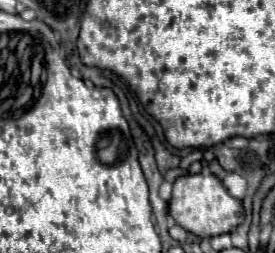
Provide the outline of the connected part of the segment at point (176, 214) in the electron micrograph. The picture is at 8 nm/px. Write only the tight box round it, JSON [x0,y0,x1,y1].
[168,173,244,237]

